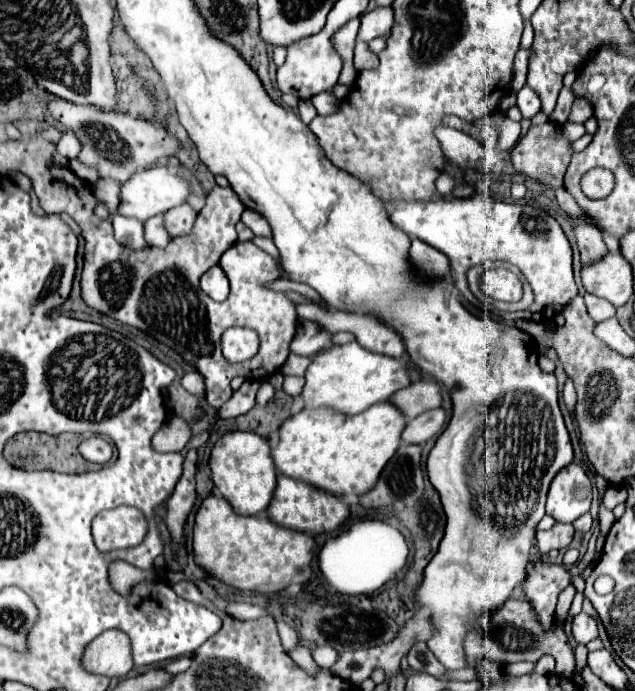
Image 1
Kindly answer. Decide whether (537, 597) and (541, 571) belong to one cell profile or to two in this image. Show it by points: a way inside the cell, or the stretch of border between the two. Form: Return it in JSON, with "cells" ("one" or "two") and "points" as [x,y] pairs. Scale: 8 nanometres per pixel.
{"cells":"one","points":[[536,576]]}

